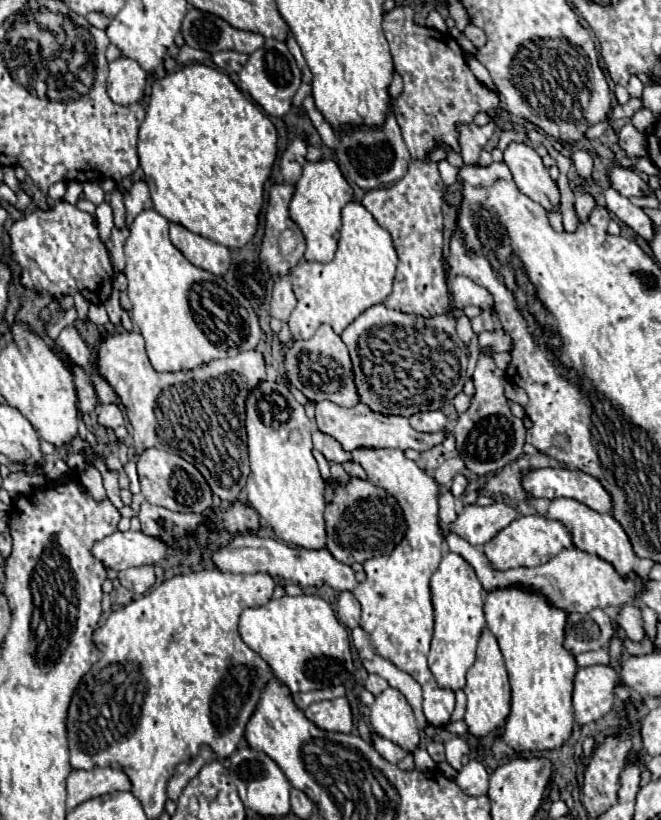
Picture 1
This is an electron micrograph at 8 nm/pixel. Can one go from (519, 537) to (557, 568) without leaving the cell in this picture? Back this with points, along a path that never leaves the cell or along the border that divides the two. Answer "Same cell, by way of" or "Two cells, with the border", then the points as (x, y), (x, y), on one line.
Two cells, with the border (481, 548), (491, 568), (505, 571), (520, 567), (540, 566), (552, 560), (561, 550), (574, 547)

